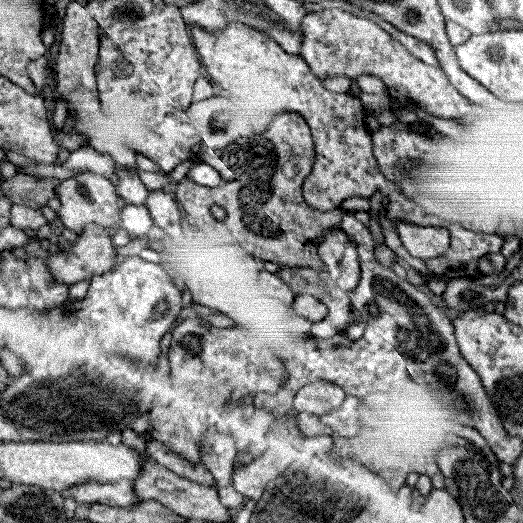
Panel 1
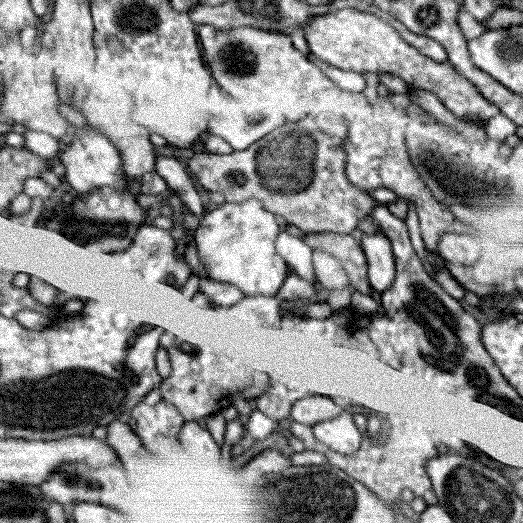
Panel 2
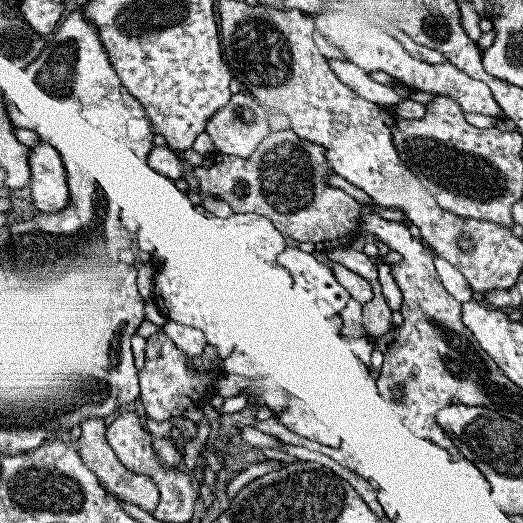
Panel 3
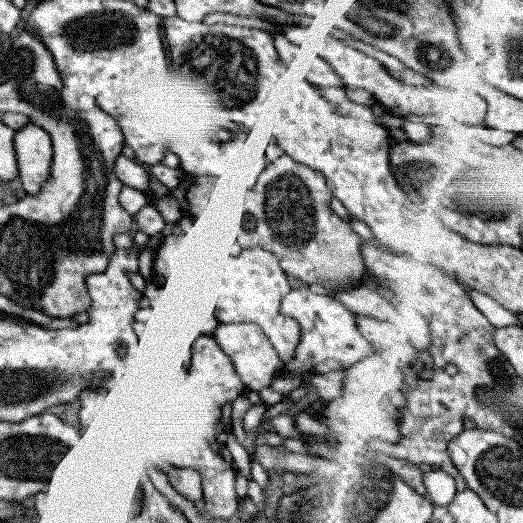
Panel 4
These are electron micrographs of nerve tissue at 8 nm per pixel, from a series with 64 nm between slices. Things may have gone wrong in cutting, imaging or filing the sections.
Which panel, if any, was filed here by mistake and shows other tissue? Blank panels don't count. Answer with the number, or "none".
none

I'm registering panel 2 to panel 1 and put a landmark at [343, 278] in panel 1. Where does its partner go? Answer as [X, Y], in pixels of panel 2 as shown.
[380, 273]

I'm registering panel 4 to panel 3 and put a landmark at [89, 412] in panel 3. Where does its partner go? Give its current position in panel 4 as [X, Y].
[89, 394]

